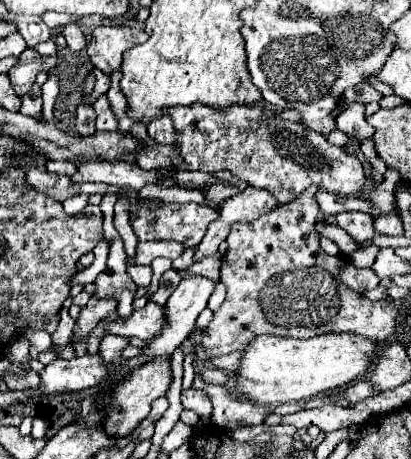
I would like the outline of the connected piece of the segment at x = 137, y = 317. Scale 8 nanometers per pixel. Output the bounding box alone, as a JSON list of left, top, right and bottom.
[106,302,166,342]

